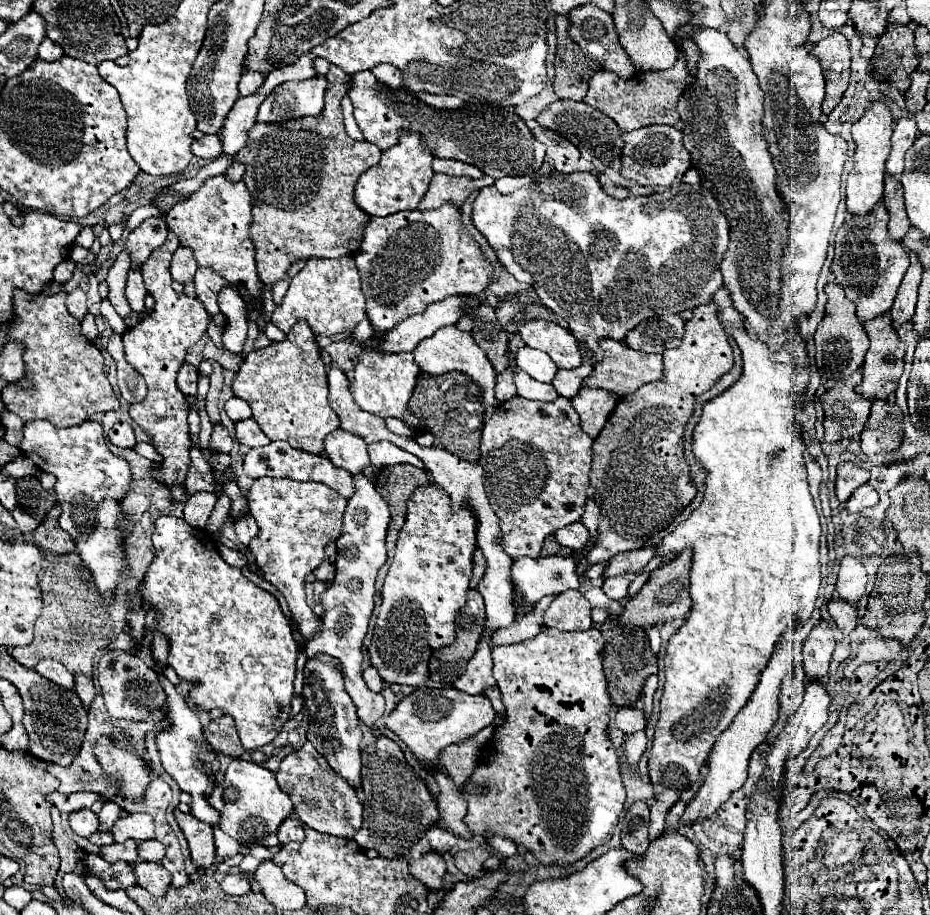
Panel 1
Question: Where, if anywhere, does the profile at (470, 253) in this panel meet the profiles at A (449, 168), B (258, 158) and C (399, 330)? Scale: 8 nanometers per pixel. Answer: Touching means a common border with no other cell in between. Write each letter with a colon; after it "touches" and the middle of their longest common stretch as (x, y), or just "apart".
A: apart
B: touches (362, 236)
C: touches (424, 310)

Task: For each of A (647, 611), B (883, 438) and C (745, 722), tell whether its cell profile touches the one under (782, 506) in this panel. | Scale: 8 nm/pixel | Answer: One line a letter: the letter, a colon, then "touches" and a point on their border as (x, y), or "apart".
A: touches (689, 573)
B: apart
C: touches (744, 706)

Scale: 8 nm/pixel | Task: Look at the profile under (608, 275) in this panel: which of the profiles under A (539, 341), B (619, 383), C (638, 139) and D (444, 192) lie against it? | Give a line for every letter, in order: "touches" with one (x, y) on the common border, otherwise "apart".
A: touches (574, 337)
B: touches (602, 348)
C: touches (674, 186)
D: touches (487, 186)

